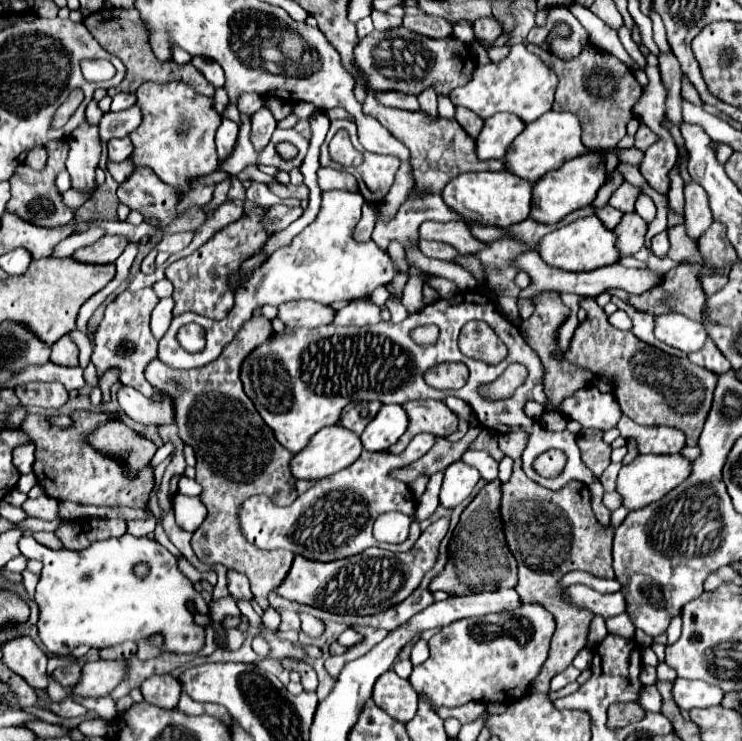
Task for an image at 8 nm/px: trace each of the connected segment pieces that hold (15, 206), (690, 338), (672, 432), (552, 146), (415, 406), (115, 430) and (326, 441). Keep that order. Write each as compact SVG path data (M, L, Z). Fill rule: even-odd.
M56 140L56 142L48 142L46 144L46 152L48 160L46 160L46 168L36 172L28 166L20 166L16 170L16 174L10 178L10 186L12 186L12 198L8 202L8 210L12 210L12 214L18 214L20 218L24 218L26 222L32 222L36 226L60 226L60 224L68 224L76 210L66 210L66 204L62 202L62 194L58 192L54 180L59 172L66 169L66 158L69 152L69 144L66 140Z
M676 312L658 314L654 322L654 334L664 344L678 348L686 354L700 350L700 346L704 346L708 338L708 332L700 322L684 318Z
M622 416L618 426L624 440L634 440L638 454L676 454L686 446L686 434L678 428L636 426L628 416Z
M550 110L548 114L540 116L536 122L530 122L524 128L524 132L508 148L508 154L506 154L504 160L506 160L506 170L510 170L516 176L534 184L546 172L556 170L566 160L572 160L572 158L576 158L580 154L586 154L586 152L588 150L580 142L580 122L578 122L576 114Z
M424 400L422 402L408 402L404 404L408 418L410 418L410 426L406 430L406 434L390 446L392 454L400 454L408 442L420 434L420 432L428 432L440 438L450 436L456 428L458 428L458 416L440 400Z
M116 420L106 422L104 426L100 426L100 430L94 430L94 434L90 434L88 440L98 450L126 462L132 468L132 472L138 472L144 464L148 464L156 452L152 440L136 436L132 428Z
M340 424L322 428L292 462L292 474L298 480L320 480L358 460L362 452L360 436Z

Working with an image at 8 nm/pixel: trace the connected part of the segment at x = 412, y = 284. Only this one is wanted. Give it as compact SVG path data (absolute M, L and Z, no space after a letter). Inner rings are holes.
M410 268L410 280L404 288L404 296L402 296L402 304L408 310L408 314L420 310L422 304L422 280L420 280L420 270L418 268Z

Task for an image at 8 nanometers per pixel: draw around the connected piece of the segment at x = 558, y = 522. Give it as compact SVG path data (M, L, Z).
M524 432L502 434L498 440L504 456L514 460L514 472L506 484L502 484L502 500L500 500L500 516L504 526L504 536L508 550L514 554L518 562L518 584L516 592L522 602L538 602L546 610L554 614L556 632L550 644L550 656L544 664L544 674L536 678L532 692L548 692L550 678L562 670L566 670L574 656L586 646L588 628L592 620L592 612L586 608L578 608L568 602L564 596L564 588L558 584L566 572L582 570L598 578L614 579L612 543L614 530L602 528L596 518L592 518L591 494L588 486L580 482L570 482L560 492L544 490L536 486L526 474L520 470L520 454L526 442Z

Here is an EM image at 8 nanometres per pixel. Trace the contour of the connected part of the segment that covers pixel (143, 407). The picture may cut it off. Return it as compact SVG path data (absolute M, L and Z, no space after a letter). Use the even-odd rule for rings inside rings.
M122 386L118 390L118 402L124 414L128 414L132 420L144 426L172 424L172 404L168 396L164 396L160 404L154 404L150 398L144 398L138 390L132 390L130 386Z

